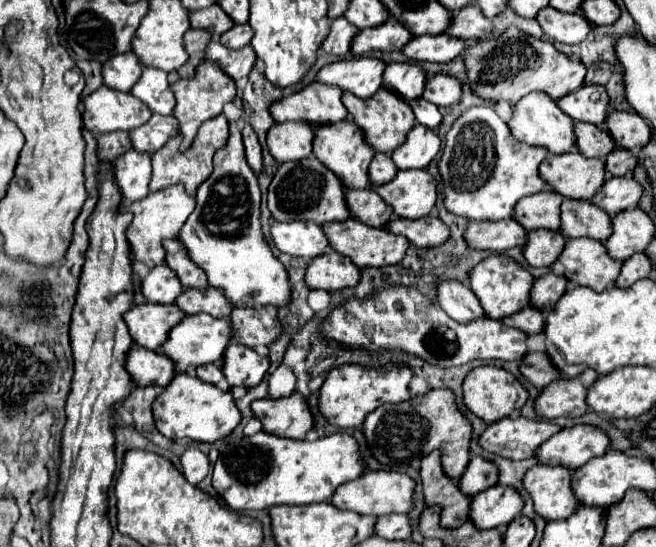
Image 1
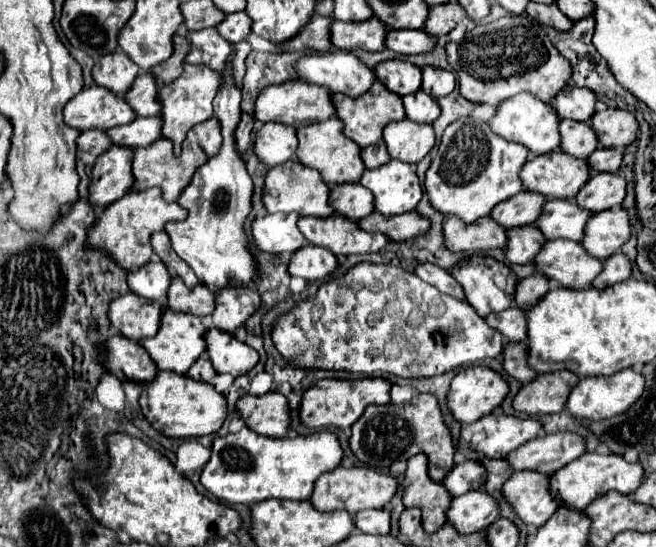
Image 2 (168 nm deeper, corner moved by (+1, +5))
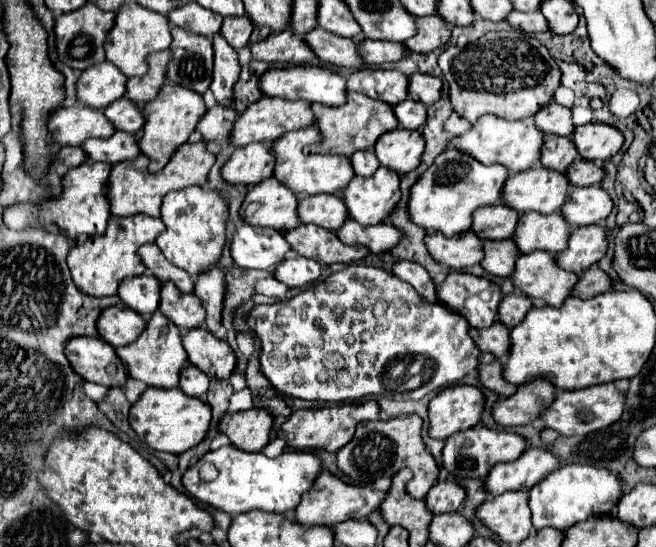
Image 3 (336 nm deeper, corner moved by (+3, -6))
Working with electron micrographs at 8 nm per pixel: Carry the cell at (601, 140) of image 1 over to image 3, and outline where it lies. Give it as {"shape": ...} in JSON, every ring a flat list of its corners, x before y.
{"shape":[[543,134,543,146,539,156,541,166,561,174,571,164,571,160,575,160,575,156,577,156,577,150,573,148,573,142,569,138]]}

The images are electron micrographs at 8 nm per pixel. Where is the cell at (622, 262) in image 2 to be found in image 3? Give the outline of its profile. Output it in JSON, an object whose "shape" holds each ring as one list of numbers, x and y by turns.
{"shape":[[593,266,589,270,585,270,577,284,573,286,571,290,571,296,579,296,579,298,591,298,591,296,597,296,597,294,603,294,611,288,611,280,609,276,599,268,599,266]]}

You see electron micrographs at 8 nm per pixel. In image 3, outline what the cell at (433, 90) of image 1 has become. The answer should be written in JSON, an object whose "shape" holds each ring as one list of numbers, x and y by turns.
{"shape":[[415,72,409,76,409,98,411,96,419,96,419,98,413,98,413,100,419,100,421,104,429,106,433,102,437,102,437,96,441,96,441,80,431,76,431,74,421,74,421,72]]}

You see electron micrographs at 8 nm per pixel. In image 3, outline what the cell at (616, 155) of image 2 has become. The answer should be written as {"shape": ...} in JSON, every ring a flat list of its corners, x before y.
{"shape":[[575,158,573,164,565,170,565,176,567,176,569,184,573,184,573,186,591,186,591,184,599,184,603,180,605,172,601,166,589,164,589,160]]}

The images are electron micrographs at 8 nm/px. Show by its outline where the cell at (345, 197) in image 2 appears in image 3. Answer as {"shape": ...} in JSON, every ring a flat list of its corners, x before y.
{"shape":[[305,196,299,200,297,206,299,218,303,224,315,224,325,230,337,230,341,228,341,222,345,222,345,206,341,204,339,196]]}

